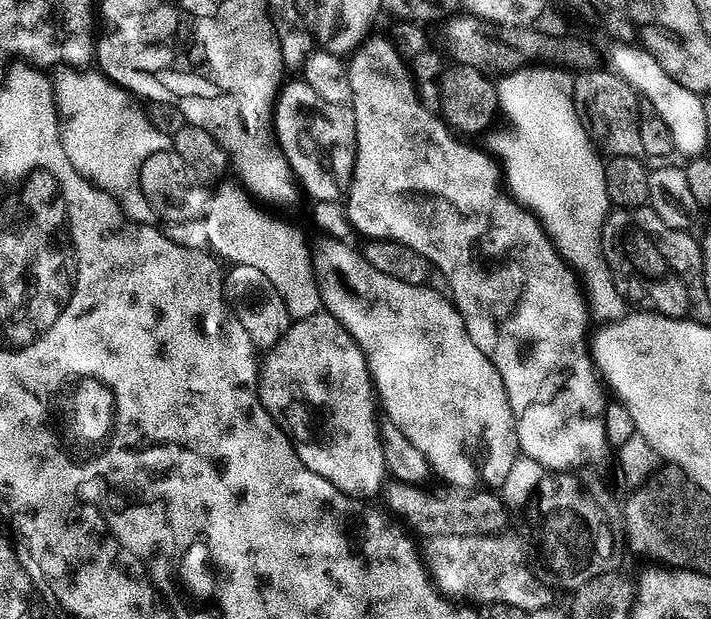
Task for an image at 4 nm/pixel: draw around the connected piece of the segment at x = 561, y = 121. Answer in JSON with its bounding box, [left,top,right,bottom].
[496,66,622,309]

